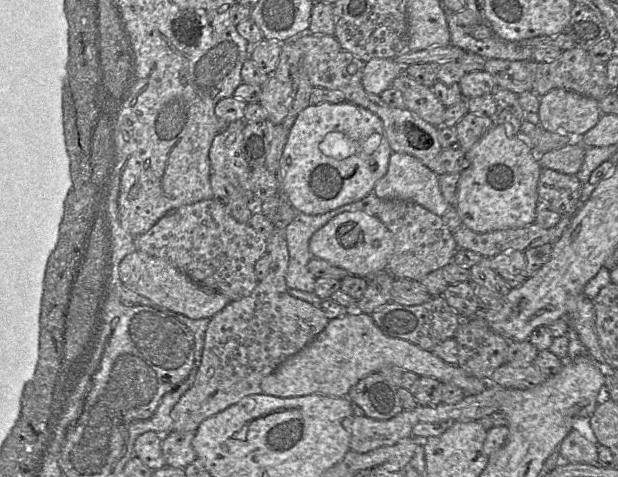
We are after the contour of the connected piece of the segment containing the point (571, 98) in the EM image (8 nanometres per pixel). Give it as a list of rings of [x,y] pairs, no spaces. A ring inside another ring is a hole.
[[[553,89],[540,97],[540,125],[559,135],[584,135],[602,115],[596,100],[571,90]]]

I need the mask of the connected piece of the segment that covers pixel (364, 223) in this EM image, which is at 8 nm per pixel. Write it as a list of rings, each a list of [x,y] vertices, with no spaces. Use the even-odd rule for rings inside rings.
[[[363,211],[343,212],[317,230],[309,241],[309,250],[315,258],[364,278],[384,272],[394,253],[394,237],[381,220]]]

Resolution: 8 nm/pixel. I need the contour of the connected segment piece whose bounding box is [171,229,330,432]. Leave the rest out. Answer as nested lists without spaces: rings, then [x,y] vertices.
[[[276,229],[273,235],[270,238],[266,239],[266,244],[267,244],[267,252],[271,255],[271,267],[269,269],[269,273],[267,274],[267,276],[262,281],[258,282],[257,286],[250,295],[243,297],[239,300],[231,301],[220,312],[215,314],[210,319],[210,323],[206,330],[206,335],[205,335],[202,360],[195,381],[193,385],[181,396],[181,398],[171,411],[171,418],[173,421],[172,432],[195,432],[200,423],[205,419],[225,410],[227,407],[233,404],[237,404],[241,399],[243,399],[246,396],[262,394],[262,390],[260,387],[262,379],[265,376],[272,373],[287,358],[301,351],[320,332],[324,330],[324,328],[330,321],[324,315],[320,307],[316,307],[308,302],[297,299],[288,293],[288,287],[286,284],[286,273],[289,264],[289,252],[288,252],[287,242],[284,236],[284,229]]]

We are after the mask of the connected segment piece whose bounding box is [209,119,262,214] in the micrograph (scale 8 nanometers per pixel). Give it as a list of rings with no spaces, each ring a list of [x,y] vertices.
[[[230,122],[226,131],[216,135],[209,150],[211,172],[228,180],[252,206],[252,214],[260,212],[260,204],[251,189],[250,170],[243,157],[241,143],[246,122]]]

